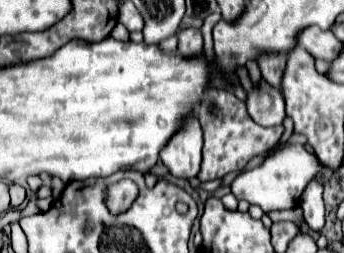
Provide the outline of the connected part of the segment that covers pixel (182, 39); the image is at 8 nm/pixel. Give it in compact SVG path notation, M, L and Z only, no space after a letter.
M183 28L177 32L177 54L183 56L195 56L203 48L203 34L197 28Z

